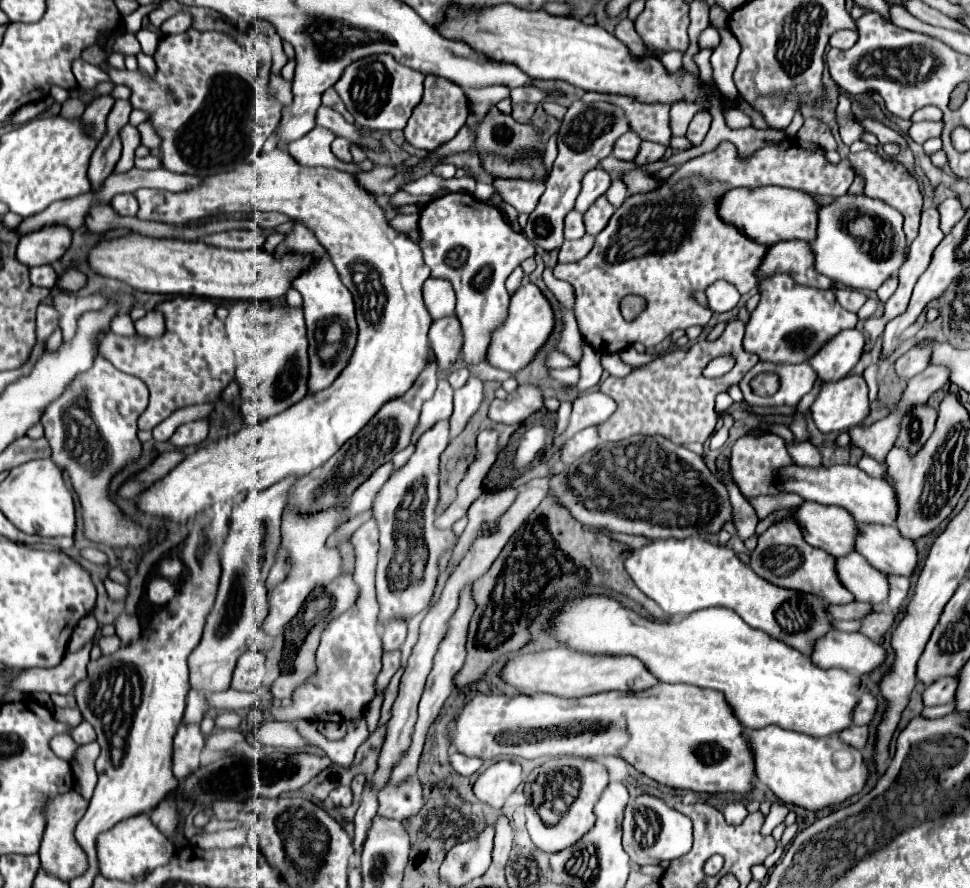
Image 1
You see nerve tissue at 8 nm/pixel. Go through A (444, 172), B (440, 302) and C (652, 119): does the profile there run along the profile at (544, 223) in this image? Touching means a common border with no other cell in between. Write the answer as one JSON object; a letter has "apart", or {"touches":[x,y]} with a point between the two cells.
{"A":"apart","B":"apart","C":{"touches":[611,103]}}

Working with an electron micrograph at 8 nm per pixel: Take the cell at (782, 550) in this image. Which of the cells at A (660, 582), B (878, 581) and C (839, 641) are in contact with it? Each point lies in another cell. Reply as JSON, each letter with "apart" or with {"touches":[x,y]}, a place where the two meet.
{"A":{"touches":[785,587]},"B":{"touches":[842,583]},"C":"apart"}

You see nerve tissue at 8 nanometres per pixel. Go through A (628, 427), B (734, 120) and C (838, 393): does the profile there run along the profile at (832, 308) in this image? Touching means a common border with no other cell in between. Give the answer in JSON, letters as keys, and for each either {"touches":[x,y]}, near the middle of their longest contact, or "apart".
{"A":{"touches":[744,349]},"B":"apart","C":"apart"}

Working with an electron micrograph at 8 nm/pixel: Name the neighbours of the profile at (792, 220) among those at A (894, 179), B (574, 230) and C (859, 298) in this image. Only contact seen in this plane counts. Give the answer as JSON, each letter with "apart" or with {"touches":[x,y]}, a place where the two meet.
{"A":"apart","B":"apart","C":"apart"}

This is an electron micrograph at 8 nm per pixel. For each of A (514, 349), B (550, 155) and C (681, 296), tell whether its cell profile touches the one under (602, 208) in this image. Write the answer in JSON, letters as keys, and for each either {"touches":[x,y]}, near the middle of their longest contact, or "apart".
{"A":"apart","B":"apart","C":{"touches":[607,222]}}

